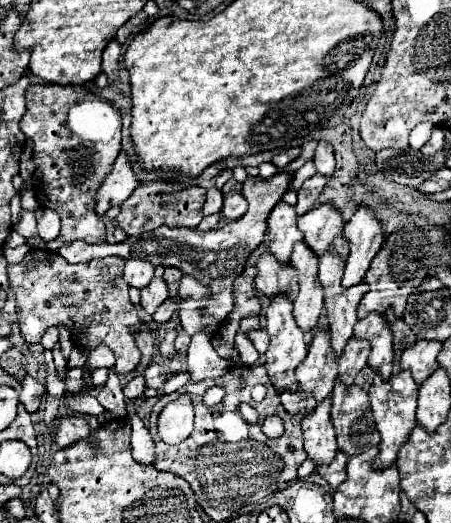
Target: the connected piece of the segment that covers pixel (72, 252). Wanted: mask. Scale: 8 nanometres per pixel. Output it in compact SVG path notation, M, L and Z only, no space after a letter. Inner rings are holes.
M277 173L269 179L263 177L247 177L243 183L243 195L249 201L247 213L233 221L227 223L219 229L211 231L199 231L199 229L187 229L187 227L159 227L135 237L127 237L123 243L95 243L89 245L85 241L73 241L65 243L57 249L61 257L65 257L69 263L85 263L91 261L93 257L107 257L107 255L117 255L117 257L139 257L147 259L153 265L163 265L163 267L177 267L185 275L195 277L197 281L205 283L211 289L211 297L203 299L205 301L205 313L213 319L225 319L227 313L233 309L233 297L231 297L231 285L233 279L243 271L243 265L249 257L249 253L263 241L265 229L267 229L267 213L275 207L275 203L283 197L287 191L291 175L287 173Z

